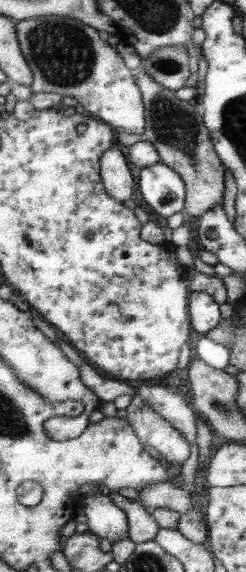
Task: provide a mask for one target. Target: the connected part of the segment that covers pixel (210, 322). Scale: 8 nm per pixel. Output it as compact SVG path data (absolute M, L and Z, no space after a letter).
M191 293L191 317L193 329L199 333L211 333L213 329L221 327L221 307L217 299L209 293Z

